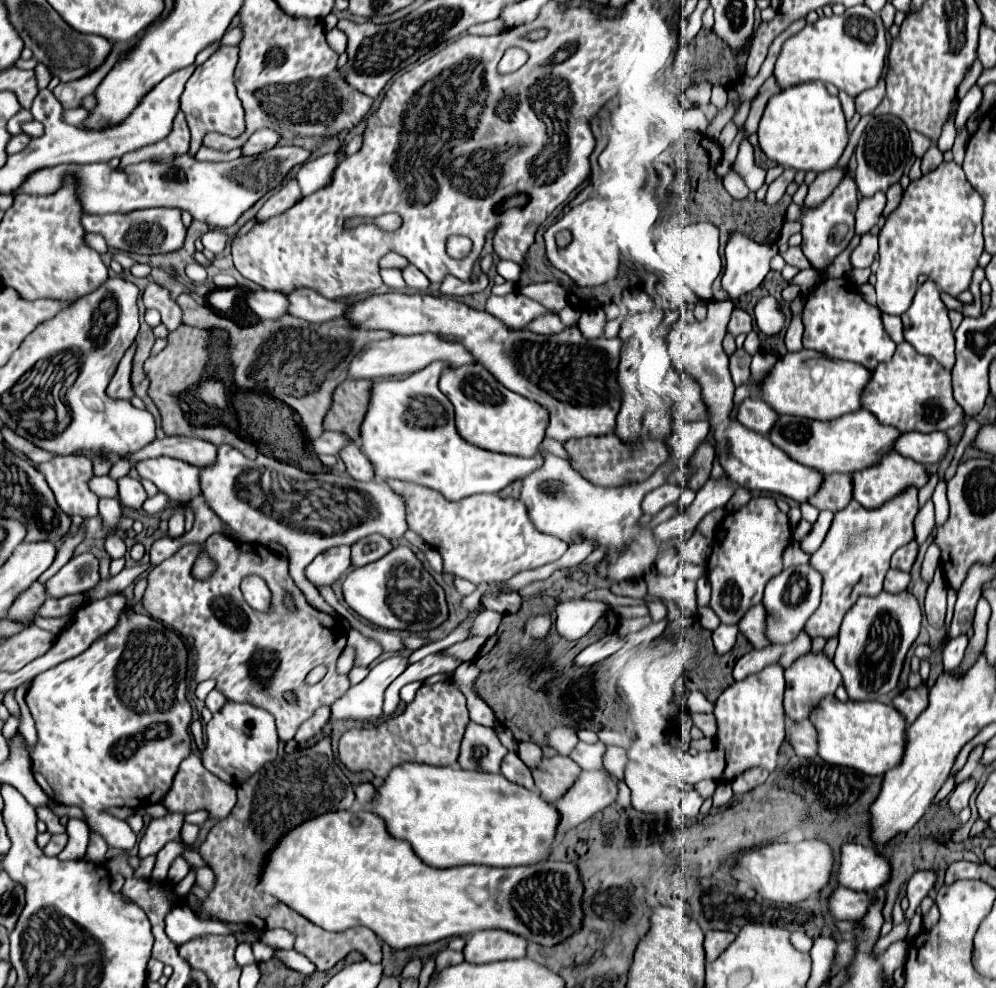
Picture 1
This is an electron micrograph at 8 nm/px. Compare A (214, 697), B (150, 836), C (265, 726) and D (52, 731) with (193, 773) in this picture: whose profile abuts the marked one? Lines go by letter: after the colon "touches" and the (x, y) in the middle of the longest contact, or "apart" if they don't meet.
A: apart
B: touches (178, 812)
C: touches (215, 774)
D: touches (174, 777)

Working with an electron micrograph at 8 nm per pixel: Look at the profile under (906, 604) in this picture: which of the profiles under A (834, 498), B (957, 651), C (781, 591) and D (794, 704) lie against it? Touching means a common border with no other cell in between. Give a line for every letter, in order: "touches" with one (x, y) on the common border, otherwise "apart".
A: apart
B: apart
C: apart
D: touches (838, 670)

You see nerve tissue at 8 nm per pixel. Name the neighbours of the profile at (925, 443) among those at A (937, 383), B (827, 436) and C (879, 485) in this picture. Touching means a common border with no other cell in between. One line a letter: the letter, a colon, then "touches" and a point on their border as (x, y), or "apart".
A: touches (924, 431)
B: touches (896, 440)
C: touches (908, 458)

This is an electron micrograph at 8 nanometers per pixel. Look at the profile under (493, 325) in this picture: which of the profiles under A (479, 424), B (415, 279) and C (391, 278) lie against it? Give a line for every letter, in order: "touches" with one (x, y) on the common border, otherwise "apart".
A: touches (518, 393)
B: touches (417, 292)
C: touches (396, 290)

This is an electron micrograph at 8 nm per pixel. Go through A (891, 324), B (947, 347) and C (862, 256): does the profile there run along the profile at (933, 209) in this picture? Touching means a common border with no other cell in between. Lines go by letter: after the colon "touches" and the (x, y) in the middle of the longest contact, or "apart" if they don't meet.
A: touches (890, 314)
B: touches (911, 302)
C: touches (878, 244)

